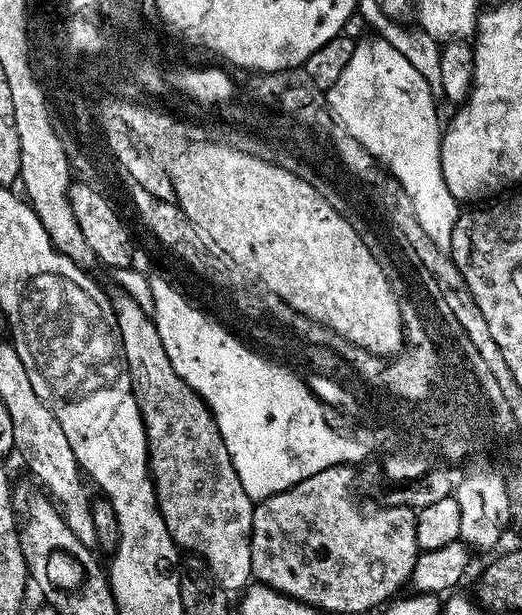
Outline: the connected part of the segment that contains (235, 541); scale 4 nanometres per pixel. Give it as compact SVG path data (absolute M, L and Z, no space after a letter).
M129 295L116 296L113 299L113 312L125 342L125 356L129 362L129 372L133 378L133 393L137 397L137 404L141 410L141 420L145 426L145 436L149 442L149 470L153 477L153 488L157 490L157 507L161 510L161 516L165 518L167 529L182 552L192 553L196 558L205 562L205 566L208 567L209 572L213 574L214 581L220 587L230 593L236 593L236 591L237 593L244 592L253 579L253 570L251 569L251 533L253 532L254 500L249 499L247 493L243 493L243 484L239 481L239 473L235 473L235 465L231 465L231 453L227 453L227 445L219 433L217 423L209 411L209 406L193 392L191 385L187 385L187 381L183 381L183 377L179 377L179 373L175 373L175 369L171 369L171 361L163 349L163 341L159 341L157 326L154 325L150 312L146 308L144 311Z

